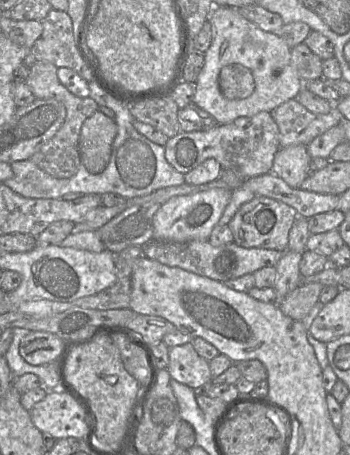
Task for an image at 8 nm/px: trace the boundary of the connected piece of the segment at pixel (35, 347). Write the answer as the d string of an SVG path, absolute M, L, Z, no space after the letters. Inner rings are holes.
M31 331L19 346L21 357L31 365L47 365L63 357L68 343L55 334L44 331Z

